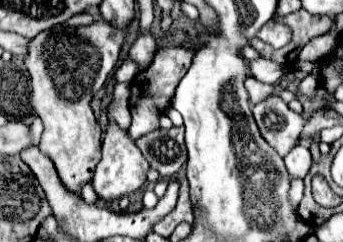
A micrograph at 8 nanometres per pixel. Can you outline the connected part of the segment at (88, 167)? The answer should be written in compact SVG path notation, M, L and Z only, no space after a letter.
M97 20L77 28L55 26L37 34L29 44L25 66L31 74L31 106L43 120L39 150L53 160L63 186L71 192L81 192L101 160L101 126L89 106L91 92L97 92L115 68L127 34L129 26L117 30L117 26Z

